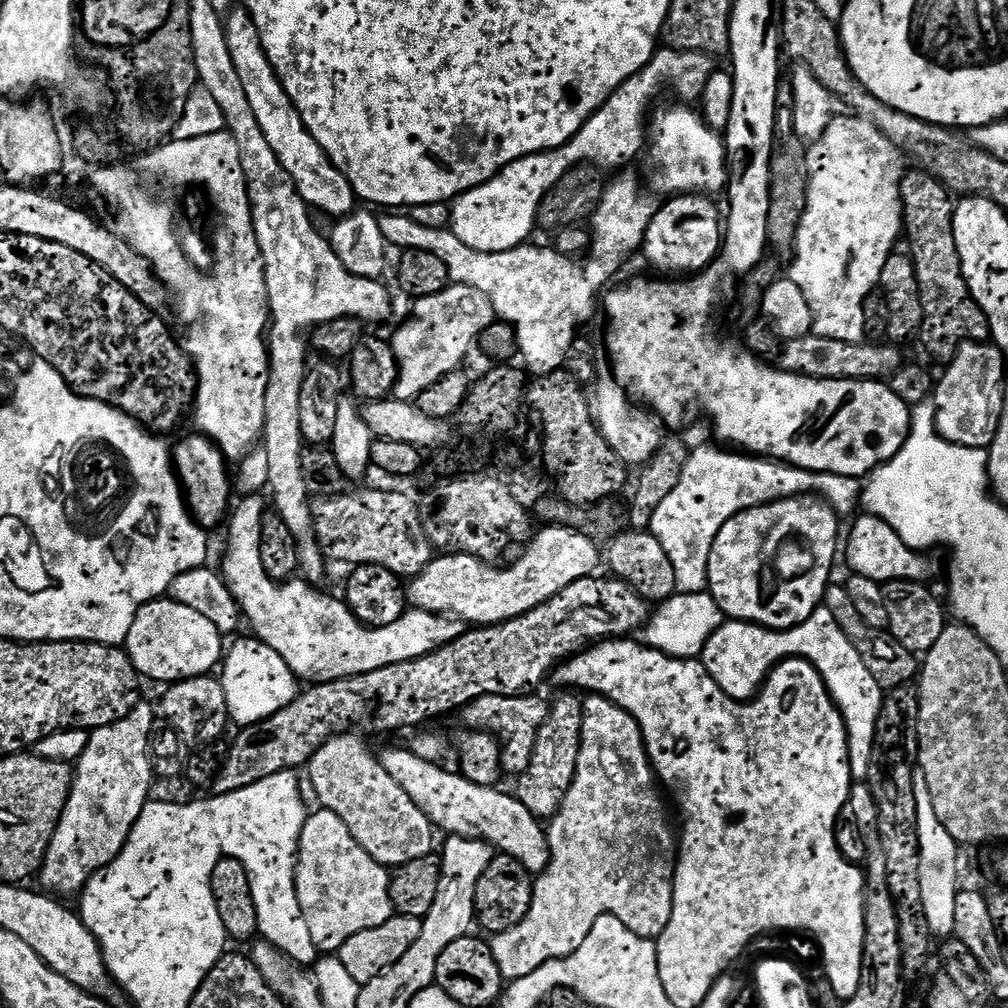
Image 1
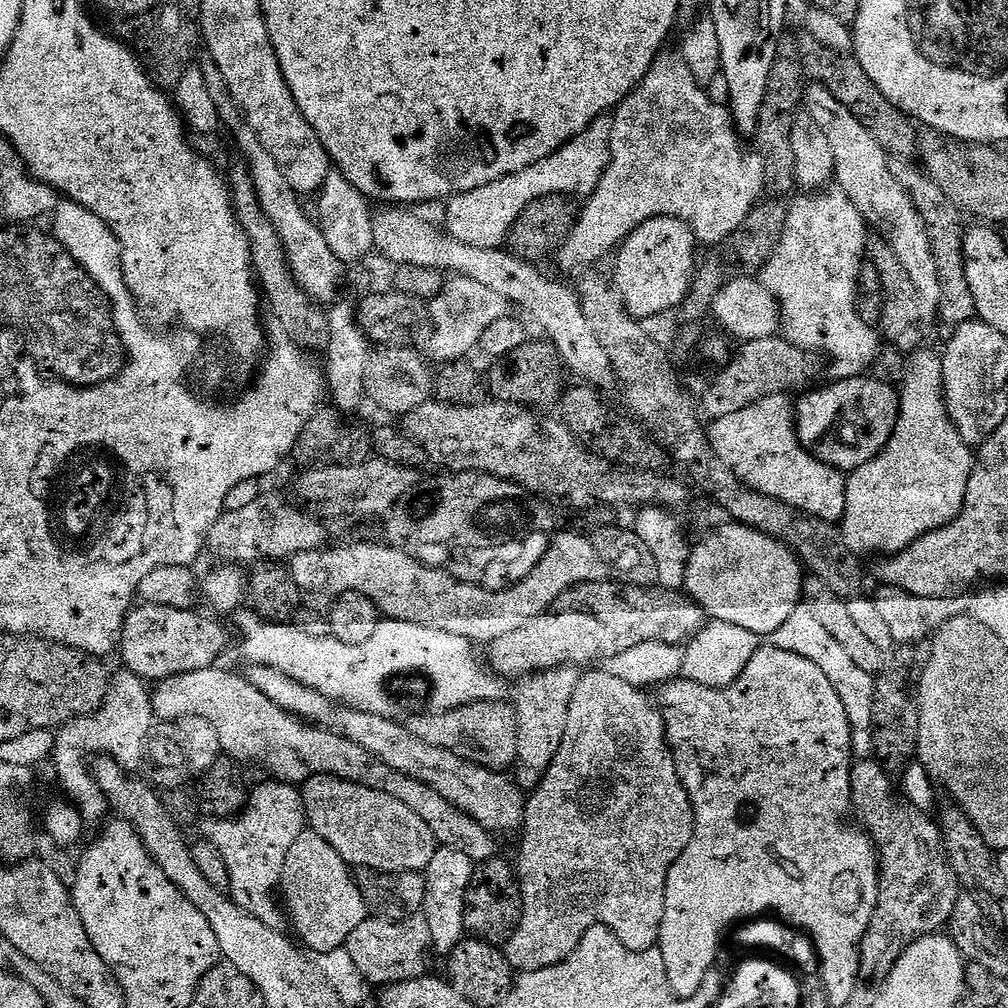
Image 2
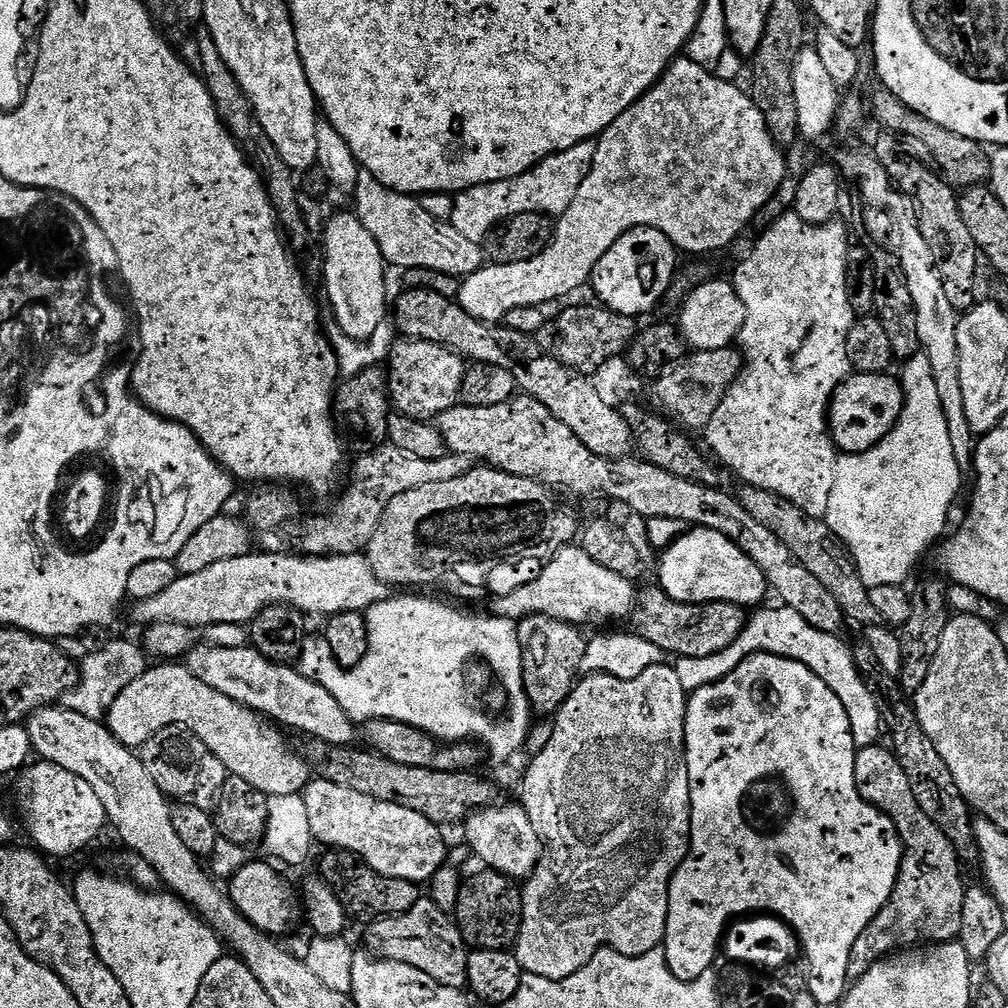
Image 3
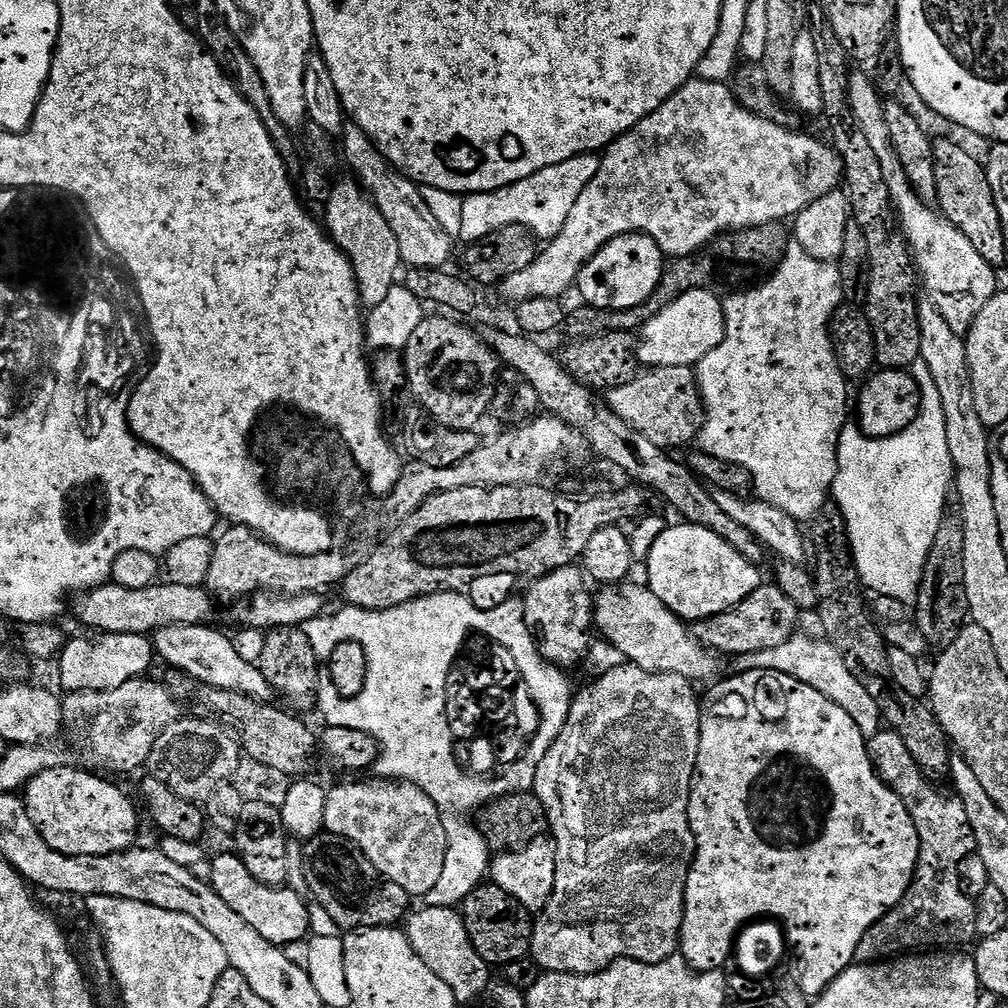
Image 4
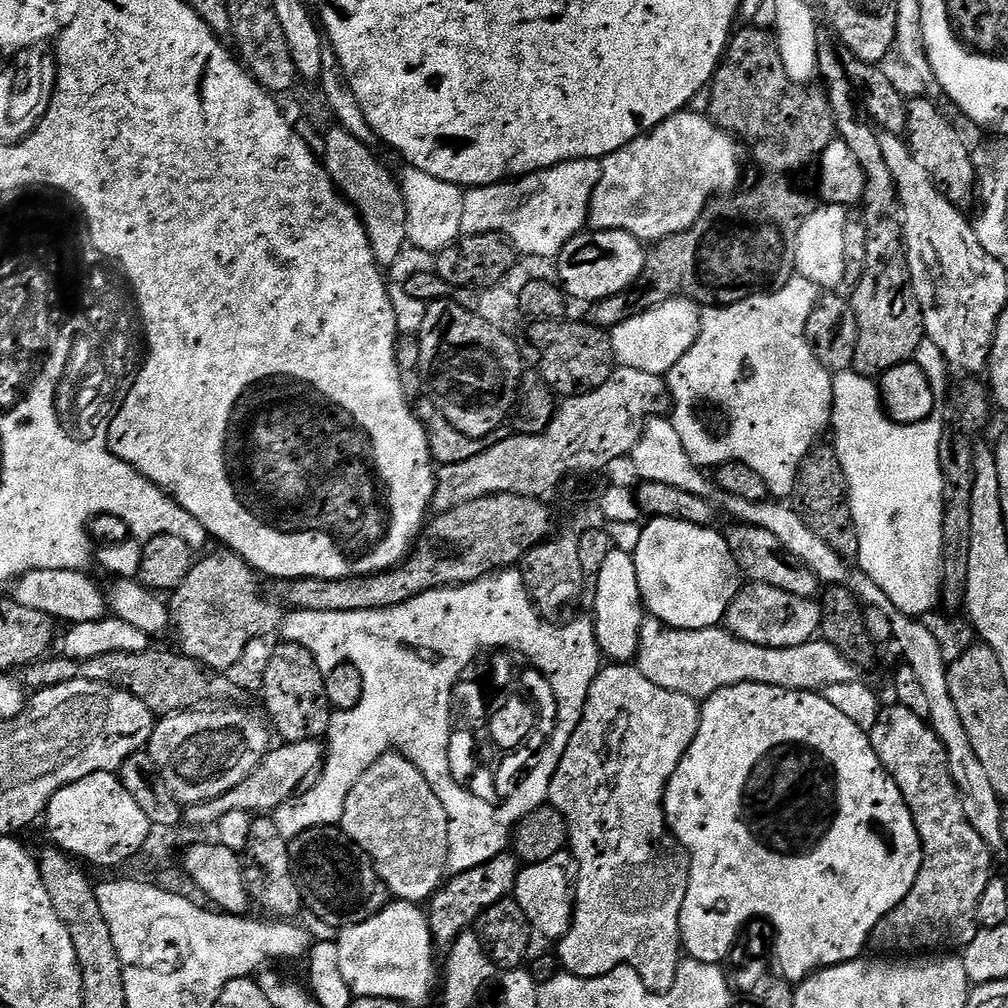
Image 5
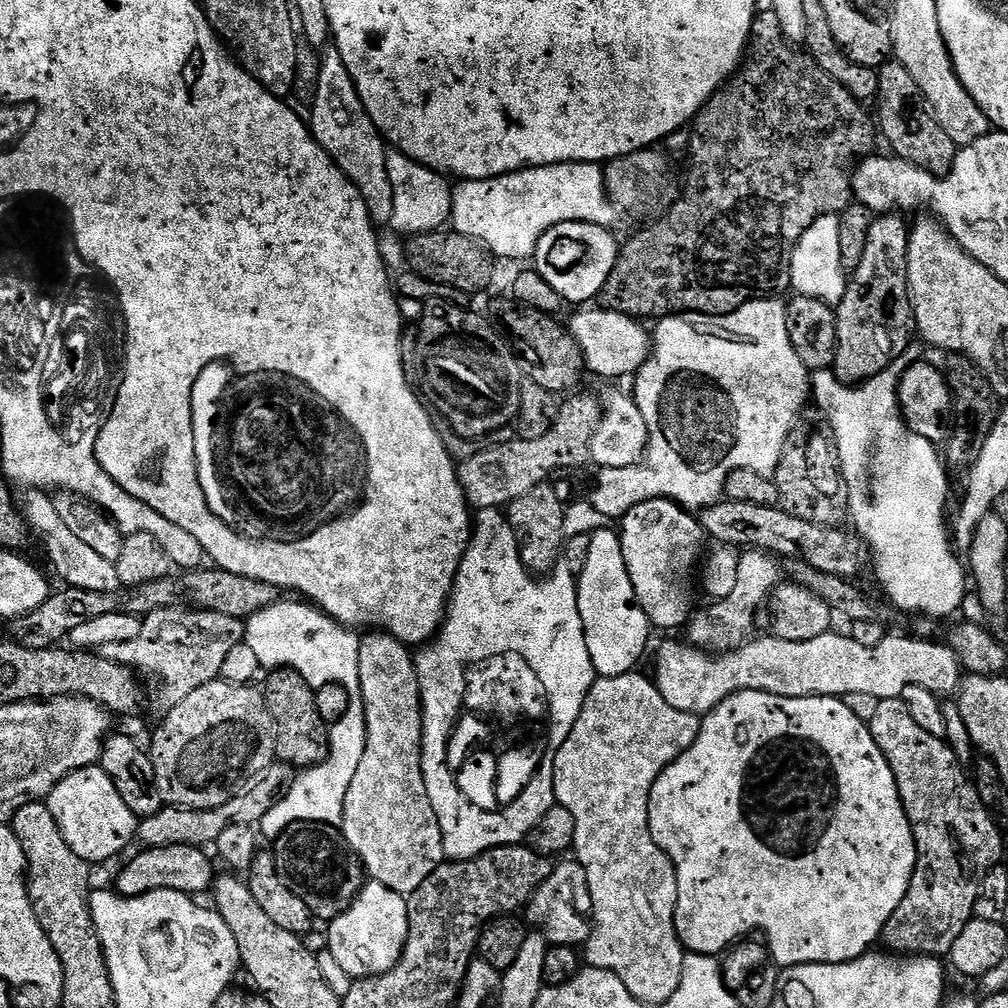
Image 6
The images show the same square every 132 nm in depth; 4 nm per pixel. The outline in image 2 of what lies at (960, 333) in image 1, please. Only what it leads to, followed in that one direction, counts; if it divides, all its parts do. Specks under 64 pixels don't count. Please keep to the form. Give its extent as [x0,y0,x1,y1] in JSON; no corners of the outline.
[889,158,977,330]

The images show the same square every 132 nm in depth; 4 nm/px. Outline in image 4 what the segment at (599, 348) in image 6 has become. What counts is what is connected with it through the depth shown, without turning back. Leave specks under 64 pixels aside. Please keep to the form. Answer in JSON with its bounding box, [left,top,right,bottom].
[636,288,724,368]

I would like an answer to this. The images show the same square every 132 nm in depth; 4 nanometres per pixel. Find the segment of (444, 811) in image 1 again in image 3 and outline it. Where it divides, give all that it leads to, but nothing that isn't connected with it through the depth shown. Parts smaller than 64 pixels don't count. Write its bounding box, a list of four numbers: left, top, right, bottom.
[106,662,314,796]

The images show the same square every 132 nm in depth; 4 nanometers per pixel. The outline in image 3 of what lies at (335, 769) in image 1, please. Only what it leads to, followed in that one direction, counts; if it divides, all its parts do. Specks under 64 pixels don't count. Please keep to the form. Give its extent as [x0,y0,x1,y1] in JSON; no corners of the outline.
[302,778,450,885]

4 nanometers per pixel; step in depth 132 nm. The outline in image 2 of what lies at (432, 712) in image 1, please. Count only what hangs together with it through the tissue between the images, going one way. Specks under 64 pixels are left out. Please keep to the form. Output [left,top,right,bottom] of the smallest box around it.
[486,578,705,678]

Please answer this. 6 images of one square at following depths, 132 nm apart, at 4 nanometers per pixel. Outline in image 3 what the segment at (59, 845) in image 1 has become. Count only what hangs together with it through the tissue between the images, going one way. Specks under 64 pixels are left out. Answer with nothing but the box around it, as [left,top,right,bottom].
[62,640,150,721]

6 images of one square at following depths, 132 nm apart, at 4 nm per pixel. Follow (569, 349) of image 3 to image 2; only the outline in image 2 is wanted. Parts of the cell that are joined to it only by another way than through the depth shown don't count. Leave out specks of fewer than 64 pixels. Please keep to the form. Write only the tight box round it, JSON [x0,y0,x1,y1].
[487,338,566,410]

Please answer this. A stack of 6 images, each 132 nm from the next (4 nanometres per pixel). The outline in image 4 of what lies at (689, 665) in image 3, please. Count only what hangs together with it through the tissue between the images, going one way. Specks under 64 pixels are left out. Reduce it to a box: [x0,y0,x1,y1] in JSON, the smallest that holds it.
[734,634,882,738]

